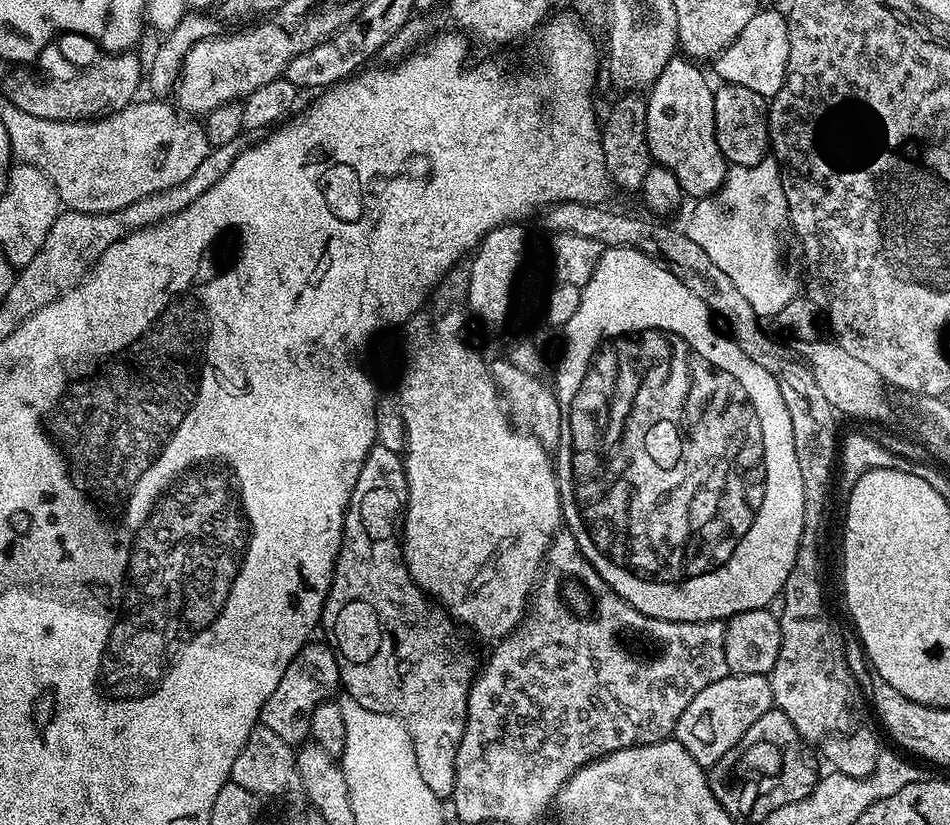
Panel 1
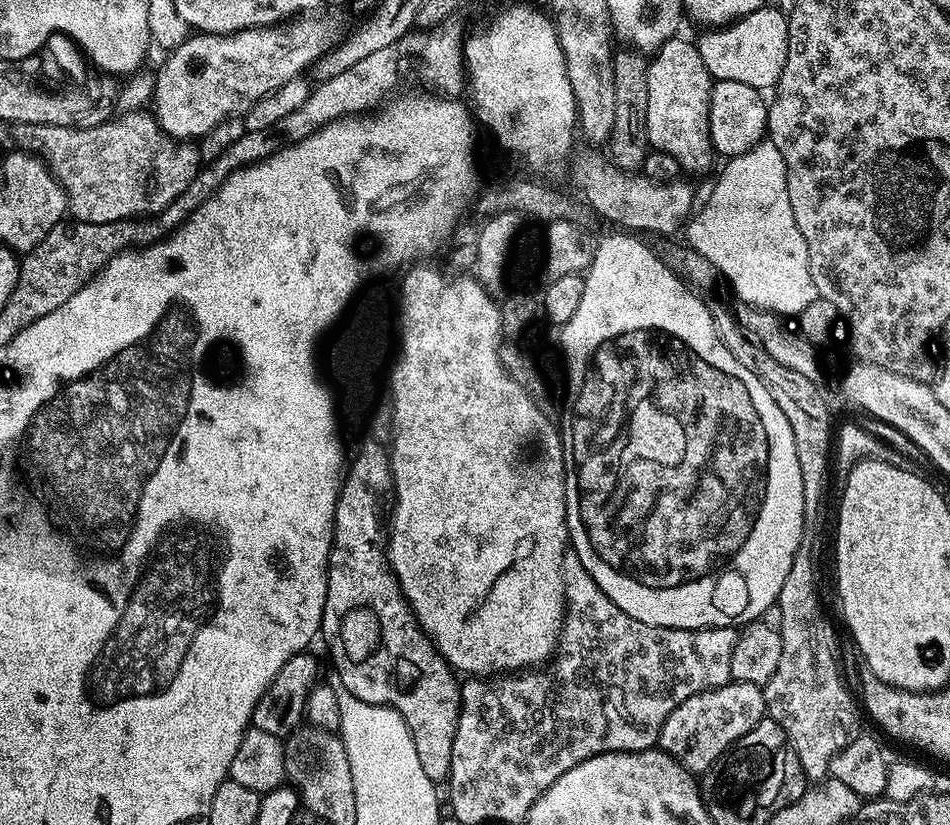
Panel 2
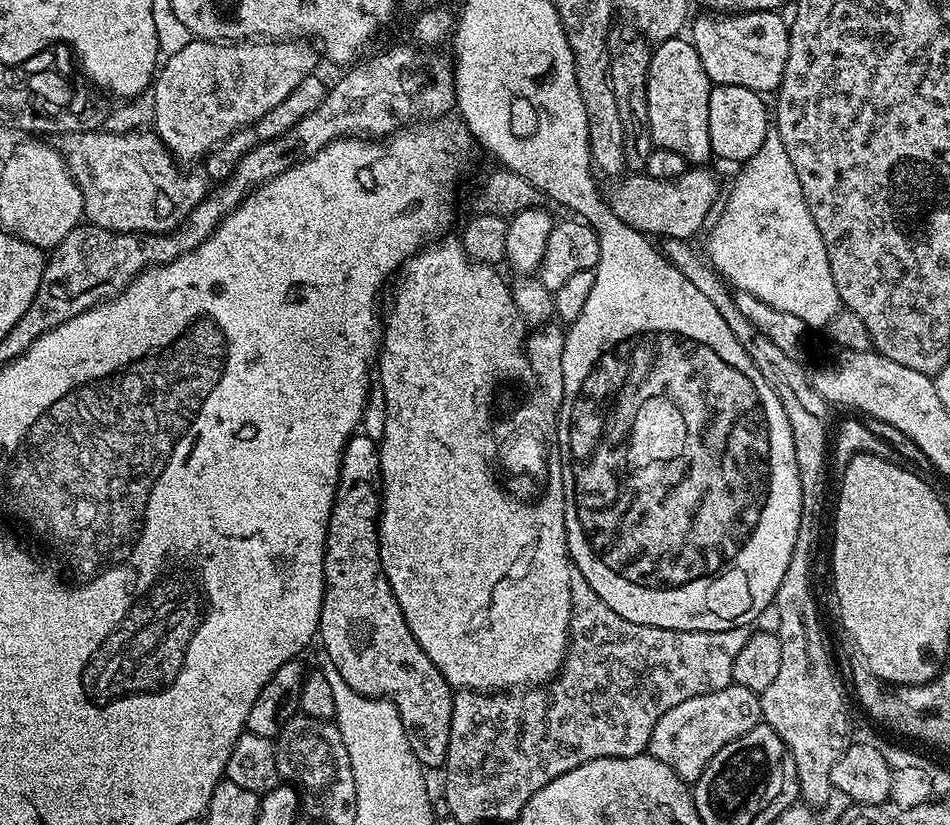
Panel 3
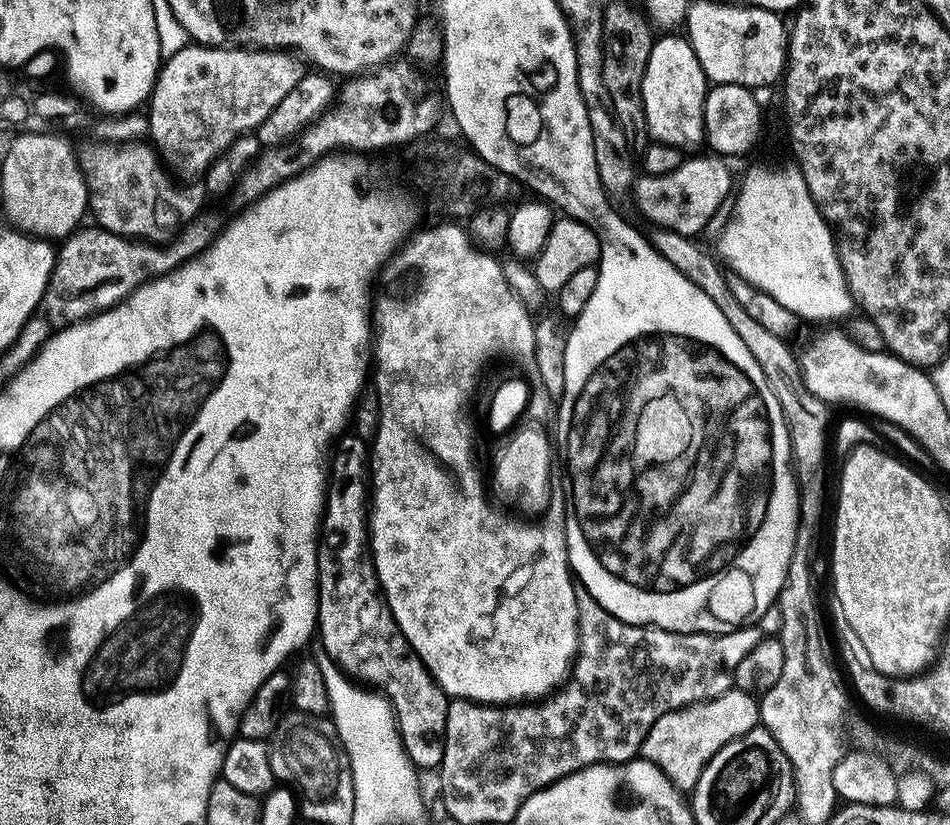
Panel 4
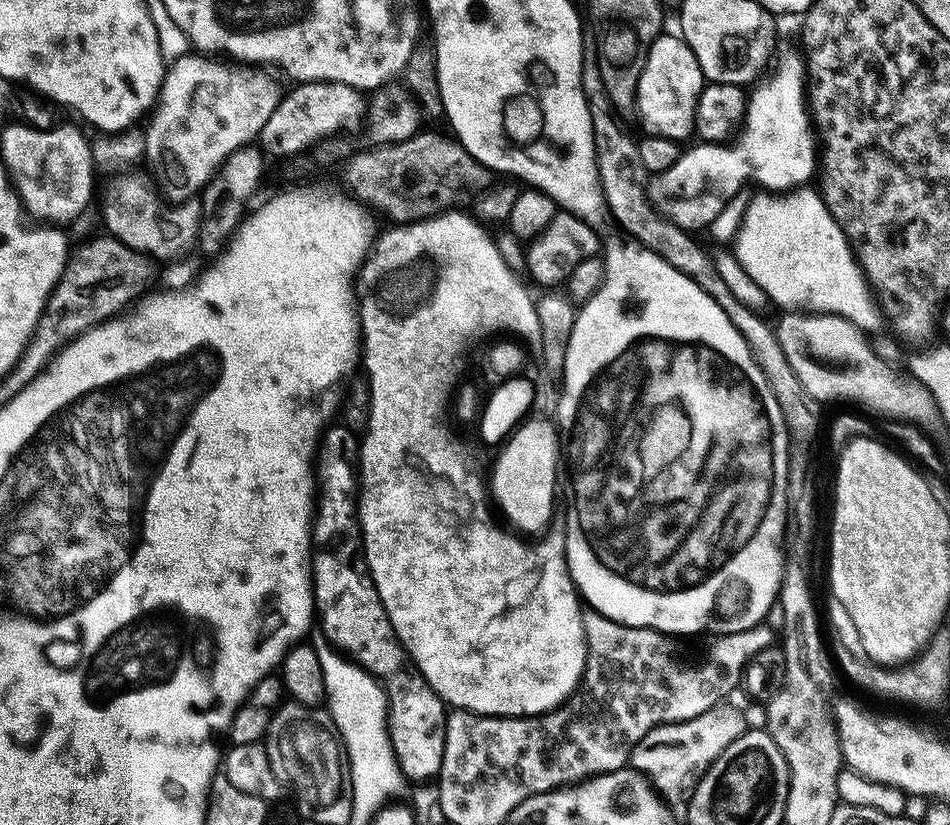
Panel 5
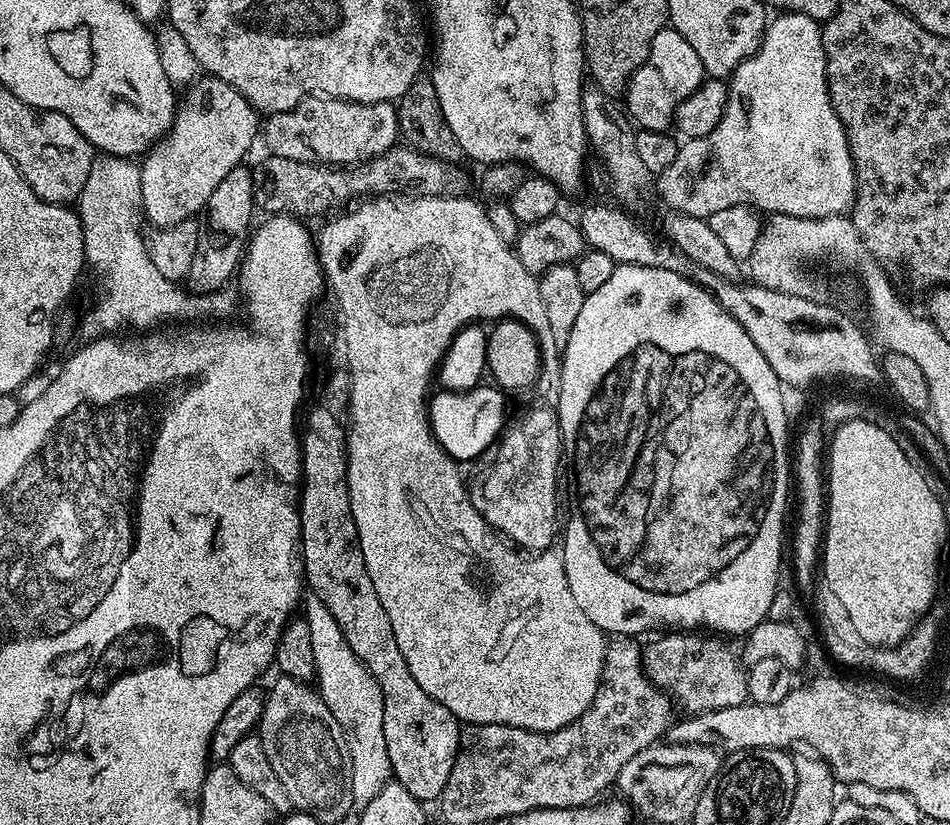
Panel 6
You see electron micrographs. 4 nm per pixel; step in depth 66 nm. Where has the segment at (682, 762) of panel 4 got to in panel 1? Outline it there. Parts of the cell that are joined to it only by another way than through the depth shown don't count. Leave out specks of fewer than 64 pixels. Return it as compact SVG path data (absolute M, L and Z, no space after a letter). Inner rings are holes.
M729 674L706 686L706 690L698 693L694 702L682 710L682 718L678 718L674 726L674 739L686 746L694 762L707 770L718 762L718 758L722 758L722 754L726 754L726 750L740 741L742 734L746 734L746 730L750 730L750 726L754 726L762 714L773 711L773 708L772 682L768 676Z

